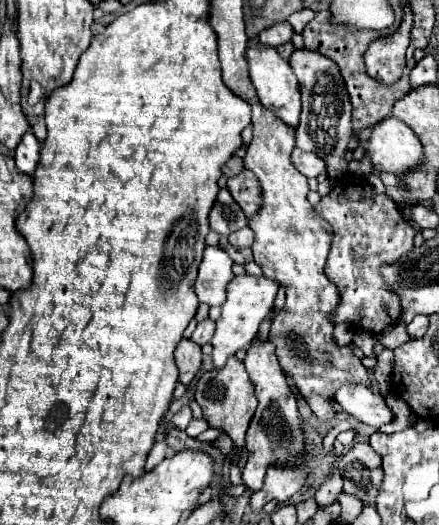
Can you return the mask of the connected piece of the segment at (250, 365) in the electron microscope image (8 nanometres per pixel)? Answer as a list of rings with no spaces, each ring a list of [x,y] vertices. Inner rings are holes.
[[[255,340],[247,348],[247,356],[243,360],[245,370],[255,384],[255,396],[259,400],[259,406],[255,410],[255,416],[251,418],[247,436],[245,436],[245,450],[247,450],[247,462],[243,466],[243,482],[251,490],[259,490],[263,486],[265,470],[273,462],[287,462],[297,460],[303,454],[305,448],[305,432],[299,422],[299,410],[297,400],[287,384],[287,376],[277,360],[275,344],[269,340]]]

